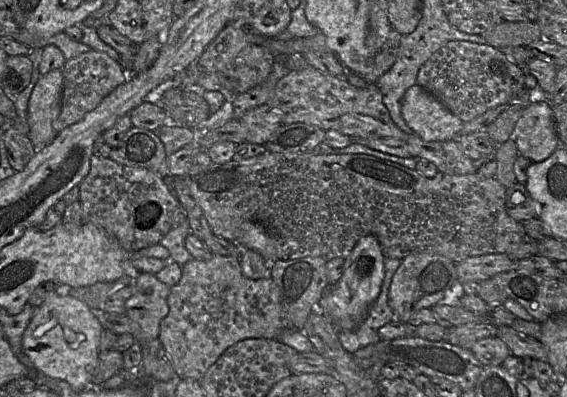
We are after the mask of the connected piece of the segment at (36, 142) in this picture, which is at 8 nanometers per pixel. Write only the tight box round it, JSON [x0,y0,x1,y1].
[28,70,62,149]

